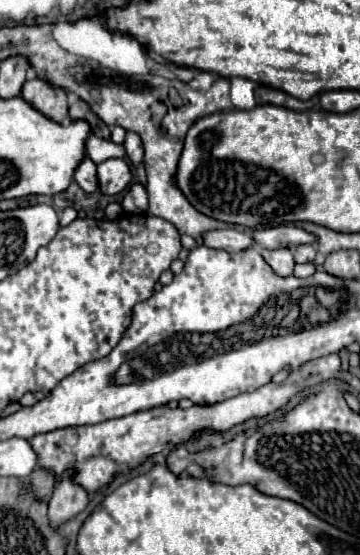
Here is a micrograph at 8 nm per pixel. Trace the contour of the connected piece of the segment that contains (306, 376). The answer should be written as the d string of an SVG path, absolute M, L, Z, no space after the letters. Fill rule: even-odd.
M329 354L325 358L317 358L305 364L301 370L291 372L284 382L279 384L269 382L251 394L239 394L235 398L229 398L225 402L217 402L211 406L191 406L187 410L157 406L157 408L141 410L141 412L107 420L101 424L93 424L93 426L61 428L61 430L35 436L31 440L31 446L33 450L37 450L37 466L53 472L55 478L61 478L65 470L77 470L77 482L81 482L81 486L89 494L95 494L107 484L111 484L119 474L127 474L137 466L145 466L145 464L151 466L157 460L157 456L167 456L171 448L187 444L195 436L201 436L203 432L223 434L247 420L265 418L285 408L289 400L295 396L295 390L299 392L323 380L323 376L317 376L317 374L325 374L325 380L331 380L331 374L333 378L337 378L337 376L343 376L343 373L339 355ZM117 458L123 458L123 462L117 462Z

